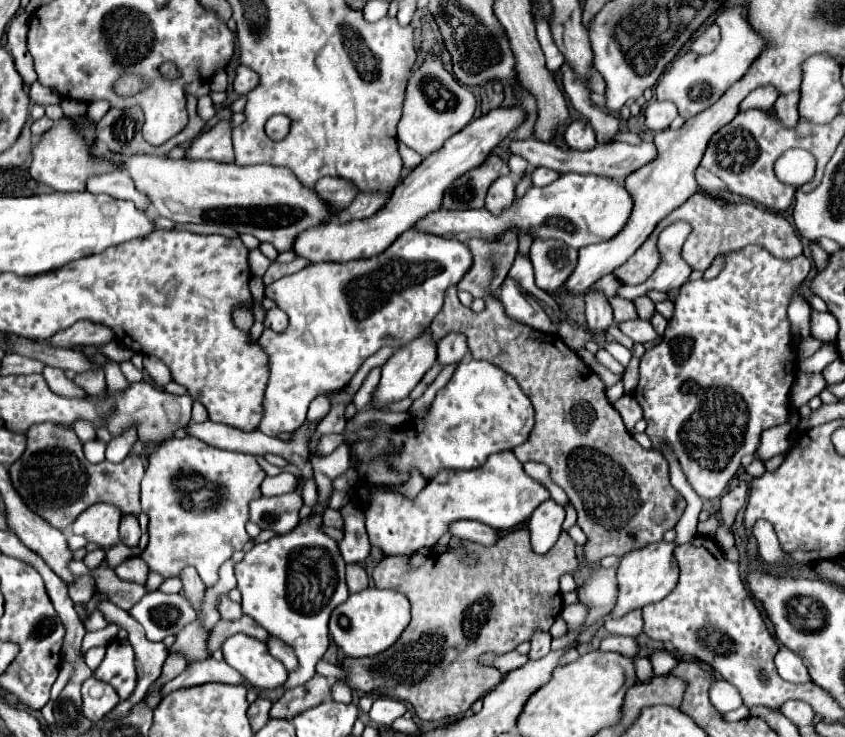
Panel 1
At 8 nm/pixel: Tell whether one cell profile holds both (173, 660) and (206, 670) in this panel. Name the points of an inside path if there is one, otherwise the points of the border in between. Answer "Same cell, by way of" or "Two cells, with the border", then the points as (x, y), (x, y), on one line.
Two cells, with the border (160, 690), (162, 690), (162, 688), (168, 682), (171, 682), (173, 679), (175, 679), (175, 677), (181, 675), (181, 673), (185, 671), (189, 663)

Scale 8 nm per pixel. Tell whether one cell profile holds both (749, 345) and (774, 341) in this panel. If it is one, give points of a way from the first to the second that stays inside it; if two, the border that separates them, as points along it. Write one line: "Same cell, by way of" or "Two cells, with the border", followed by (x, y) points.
Same cell, by way of (762, 342)

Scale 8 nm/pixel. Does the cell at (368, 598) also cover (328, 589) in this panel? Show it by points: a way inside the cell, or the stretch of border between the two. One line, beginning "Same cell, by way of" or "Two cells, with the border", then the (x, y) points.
Two cells, with the border (331, 641), (328, 628), (331, 613), (335, 607), (347, 601), (350, 594)

